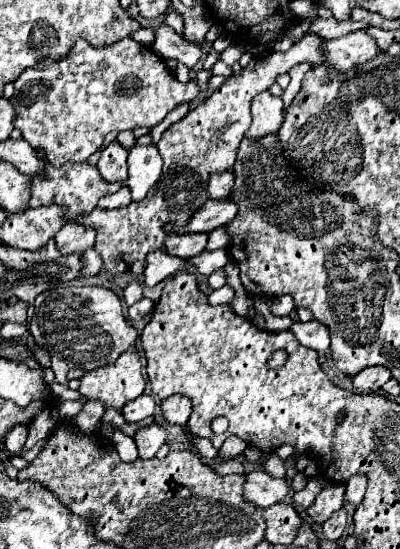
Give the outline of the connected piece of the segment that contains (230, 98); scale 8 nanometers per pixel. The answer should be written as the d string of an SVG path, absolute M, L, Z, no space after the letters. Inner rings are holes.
M305 36L283 54L265 52L255 56L239 76L231 76L219 90L211 94L211 98L197 104L177 124L169 126L163 132L157 144L157 150L163 158L163 176L149 190L147 198L143 198L141 202L131 202L125 208L117 208L117 210L95 208L85 216L73 218L75 224L89 226L97 232L95 250L103 258L105 264L103 268L109 274L119 276L127 272L133 262L137 260L145 262L149 252L161 250L169 236L177 236L189 224L191 216L209 200L207 194L209 176L225 170L233 170L239 144L251 124L249 106L253 96L267 90L279 74L289 72L295 64L321 62L321 54L317 52L319 46L321 40L317 40L315 36ZM165 226L171 226L171 230L167 232Z

